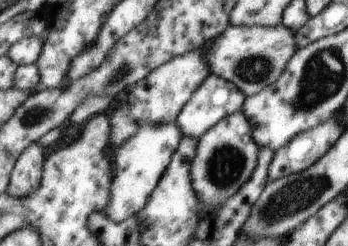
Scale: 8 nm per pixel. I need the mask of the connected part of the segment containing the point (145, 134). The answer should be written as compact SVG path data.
M176 122L165 125L144 125L136 136L128 139L113 155L115 175L110 189L110 202L106 212L115 223L137 216L148 204L164 173L172 164L173 156L180 148L185 135Z

